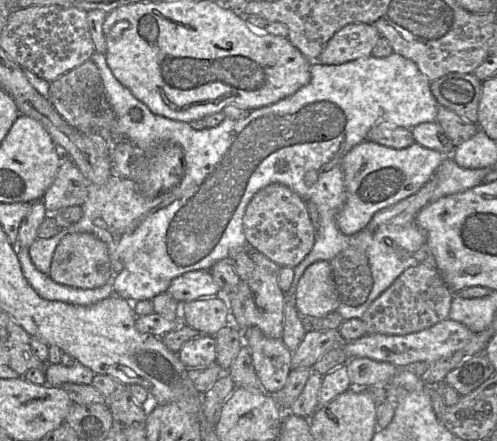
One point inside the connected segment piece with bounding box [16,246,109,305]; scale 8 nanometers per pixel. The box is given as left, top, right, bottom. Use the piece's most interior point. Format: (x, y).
(42, 283)

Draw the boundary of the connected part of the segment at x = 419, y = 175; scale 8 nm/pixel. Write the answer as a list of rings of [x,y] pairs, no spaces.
[[[363,141],[342,159],[345,202],[337,216],[337,227],[344,235],[353,235],[370,223],[380,210],[417,193],[435,174],[445,157],[438,151],[413,143],[405,149],[393,149]]]

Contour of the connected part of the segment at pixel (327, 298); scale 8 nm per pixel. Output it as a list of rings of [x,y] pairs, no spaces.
[[[329,261],[311,264],[299,280],[295,305],[301,316],[322,317],[337,310],[338,296]]]

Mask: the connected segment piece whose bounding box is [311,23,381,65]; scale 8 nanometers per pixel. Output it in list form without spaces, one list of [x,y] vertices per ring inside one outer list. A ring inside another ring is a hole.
[[[347,24],[331,37],[318,59],[311,62],[339,65],[371,56],[380,37],[379,31],[370,24]]]

